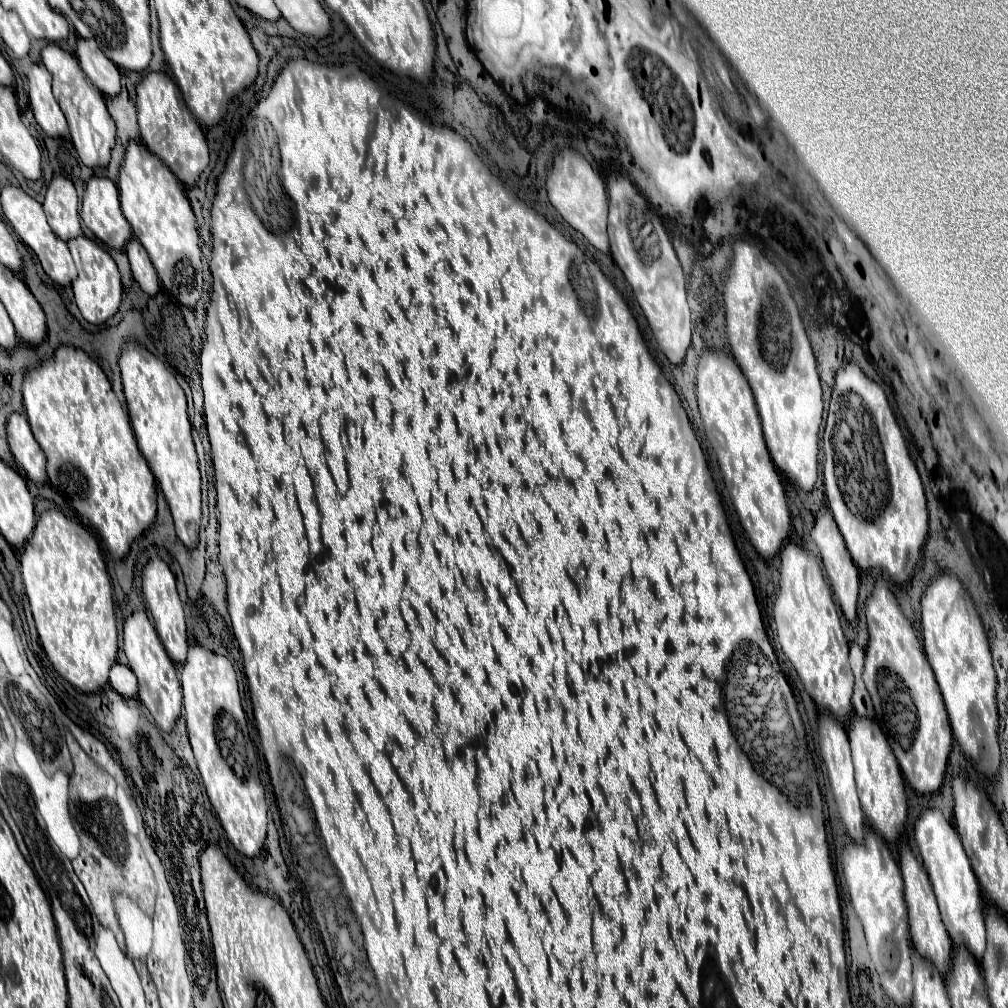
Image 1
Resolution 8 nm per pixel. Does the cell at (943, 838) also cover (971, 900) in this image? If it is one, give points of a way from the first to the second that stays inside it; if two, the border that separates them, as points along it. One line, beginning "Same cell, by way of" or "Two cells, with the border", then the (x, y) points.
Same cell, by way of (947, 866), (964, 901)

